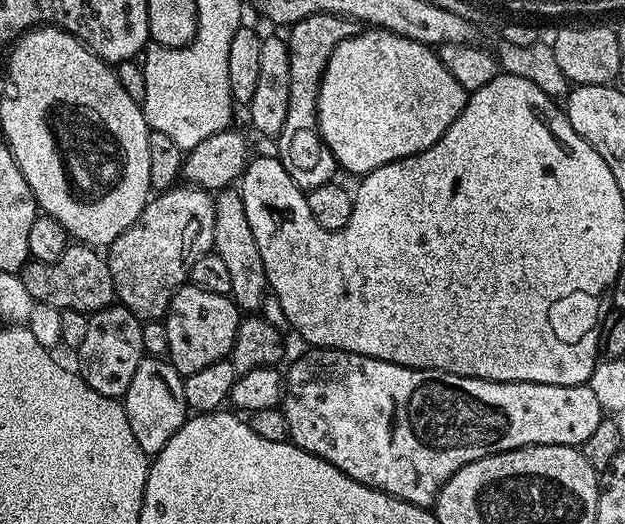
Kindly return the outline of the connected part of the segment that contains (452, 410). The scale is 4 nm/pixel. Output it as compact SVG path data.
M310 347L290 367L290 372L285 372L284 383L288 390L280 403L280 410L286 415L288 429L290 430L289 442L300 449L336 465L348 477L368 485L372 489L382 491L393 499L403 499L417 507L433 508L438 500L440 489L464 465L472 461L480 461L489 455L499 455L502 451L515 451L521 447L539 447L540 445L564 445L565 447L581 448L592 436L596 427L604 418L604 410L589 385L540 385L539 383L493 383L487 379L473 379L456 373L443 371L422 371L419 367L405 367L388 361L380 361L376 357L357 355L351 351L338 351L335 347Z

